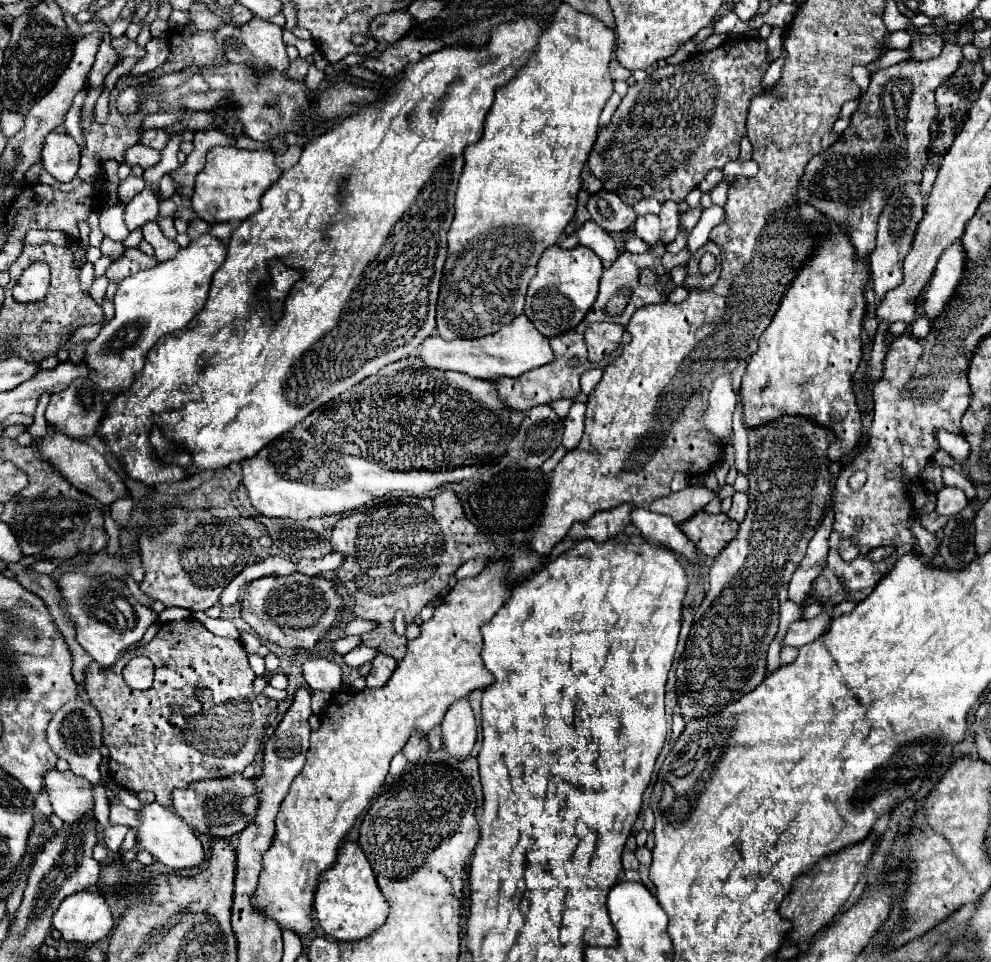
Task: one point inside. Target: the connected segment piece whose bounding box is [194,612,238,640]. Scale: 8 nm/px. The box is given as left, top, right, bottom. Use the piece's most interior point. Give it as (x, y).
(225, 628)

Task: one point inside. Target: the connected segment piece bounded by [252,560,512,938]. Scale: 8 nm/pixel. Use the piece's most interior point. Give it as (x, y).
(348, 759)

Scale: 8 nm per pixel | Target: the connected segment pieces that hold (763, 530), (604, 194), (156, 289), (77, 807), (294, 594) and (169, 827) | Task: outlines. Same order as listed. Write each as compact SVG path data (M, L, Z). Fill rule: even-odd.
M780 416L772 422L766 422L758 428L748 428L748 438L750 438L750 466L748 466L748 482L750 482L750 488L748 488L748 498L750 498L750 508L748 508L748 514L744 518L744 522L740 524L738 528L738 534L734 540L730 540L726 544L726 548L714 558L714 564L710 568L710 574L708 574L708 592L702 600L702 604L698 606L696 614L694 614L694 624L692 624L692 630L690 630L690 636L688 636L688 642L686 642L686 648L682 652L682 658L676 662L676 698L678 698L678 714L690 722L690 720L698 720L698 718L706 718L706 716L712 716L716 712L720 712L722 708L726 708L728 704L736 702L738 698L746 696L748 692L752 692L764 678L766 678L766 652L768 652L768 646L778 630L778 608L780 608L780 602L778 602L778 592L784 584L790 582L794 570L798 568L800 560L804 558L806 554L806 546L808 542L812 540L816 528L820 526L826 510L828 510L828 500L830 500L830 494L832 494L832 474L828 470L830 466L830 458L828 458L828 448L830 444L836 440L834 432L830 428L822 428L820 424L808 420L806 416Z
M608 190L592 194L588 202L588 212L592 220L608 232L628 230L634 226L636 220L634 206L628 204L618 192L608 192Z
M204 234L182 248L176 258L160 262L150 270L136 272L118 284L114 304L116 314L108 320L94 342L88 344L88 378L100 392L122 394L134 384L136 374L146 364L146 354L164 334L184 328L204 306L212 282L212 274L224 262L226 246L222 240Z
M50 770L44 780L54 814L66 824L72 824L74 820L78 820L78 816L86 814L86 808L94 806L90 782L82 780L80 776L74 776L70 770Z
M266 576L248 584L242 598L242 618L264 640L284 648L312 650L324 638L324 632L336 624L340 604L342 600L334 592L332 582L320 576Z
M158 802L152 804L142 804L138 810L138 844L148 850L156 860L166 864L170 870L182 870L182 868L192 868L202 864L204 860L204 848L200 840L196 838L194 830L172 810L166 806L160 806Z

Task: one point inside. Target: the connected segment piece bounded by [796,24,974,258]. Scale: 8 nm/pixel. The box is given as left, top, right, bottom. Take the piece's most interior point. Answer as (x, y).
(887, 142)

